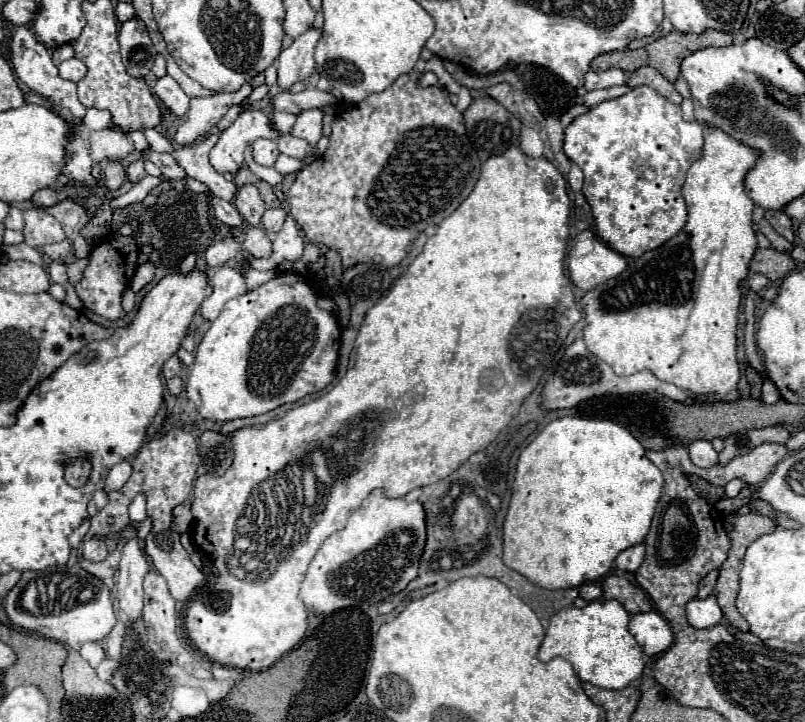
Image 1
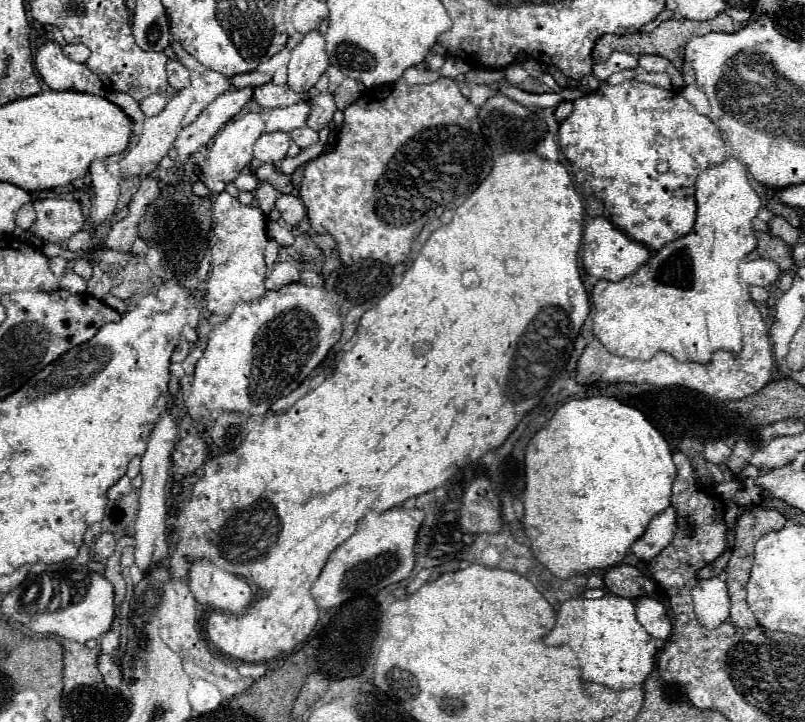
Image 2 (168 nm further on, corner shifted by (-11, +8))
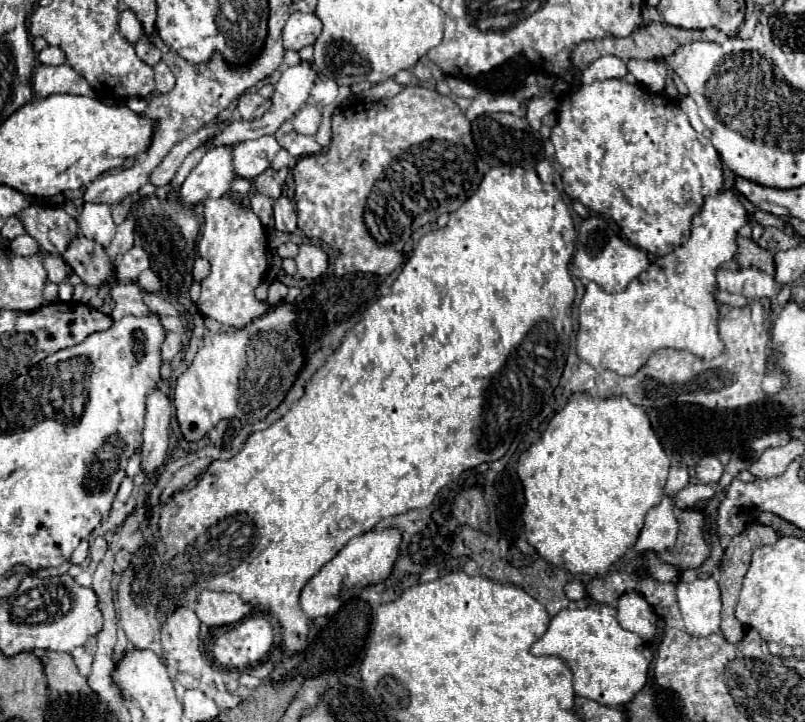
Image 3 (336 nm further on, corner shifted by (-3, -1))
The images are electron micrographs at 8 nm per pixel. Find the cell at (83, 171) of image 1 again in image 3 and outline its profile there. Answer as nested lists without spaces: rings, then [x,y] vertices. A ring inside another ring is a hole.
[[[85,203],[83,211],[81,211],[79,227],[87,239],[93,239],[99,245],[109,247],[109,243],[115,235],[115,223],[111,219],[111,207]]]

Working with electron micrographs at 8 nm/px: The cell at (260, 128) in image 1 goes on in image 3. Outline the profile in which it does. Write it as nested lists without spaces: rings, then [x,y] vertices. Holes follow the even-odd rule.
[[[213,147],[183,181],[179,195],[185,199],[185,203],[197,205],[205,199],[225,195],[231,189],[233,179],[231,147]]]

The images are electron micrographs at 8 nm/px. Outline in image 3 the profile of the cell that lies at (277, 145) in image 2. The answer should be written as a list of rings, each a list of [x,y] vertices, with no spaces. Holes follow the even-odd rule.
[[[265,135],[253,141],[243,141],[233,147],[233,171],[235,177],[255,179],[267,167],[271,167],[271,159],[279,151],[279,143],[273,135]]]

